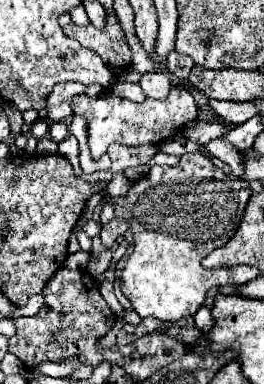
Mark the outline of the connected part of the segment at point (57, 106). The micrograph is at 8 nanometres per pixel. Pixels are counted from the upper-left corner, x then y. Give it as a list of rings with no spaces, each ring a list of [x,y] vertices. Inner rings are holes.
[[[64,83],[56,85],[52,93],[48,95],[48,119],[52,121],[62,121],[72,115],[72,97],[76,95],[88,95],[88,97],[98,97],[104,93],[102,85],[80,85],[80,83]],[[98,89],[98,91],[94,91]]]

